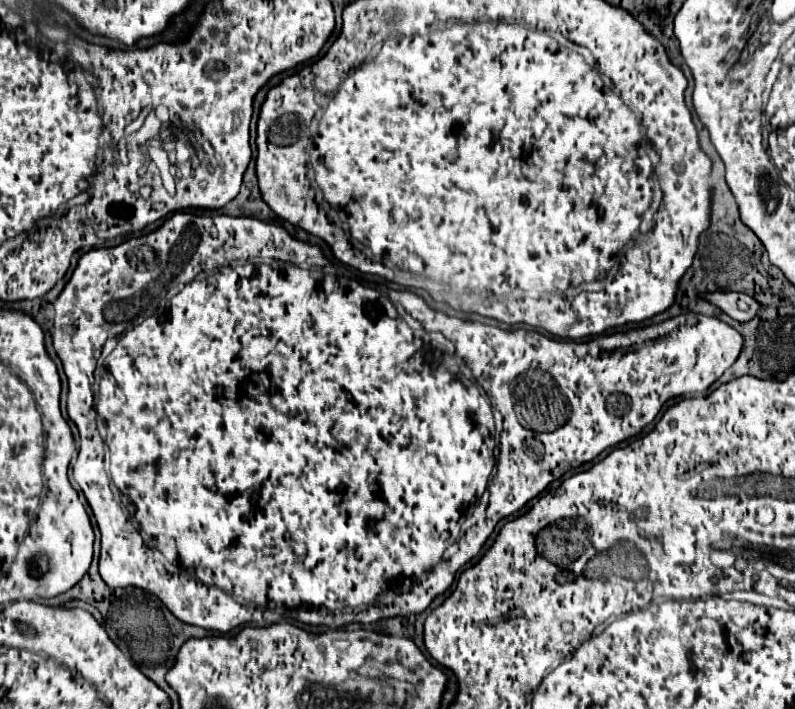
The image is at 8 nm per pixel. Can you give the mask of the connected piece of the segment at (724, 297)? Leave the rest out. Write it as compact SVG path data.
M713 292L713 294L707 294L705 298L737 322L749 322L751 318L757 316L761 308L761 304L755 302L755 298L739 292Z

